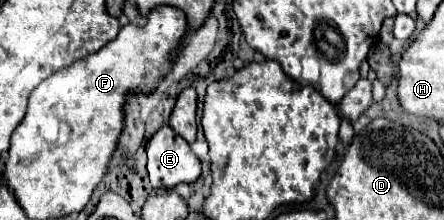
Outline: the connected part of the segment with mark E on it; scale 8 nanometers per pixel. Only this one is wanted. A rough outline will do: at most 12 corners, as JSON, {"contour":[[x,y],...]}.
{"contour":[[161,127],[147,145],[151,185],[175,187],[201,175],[183,137]]}

